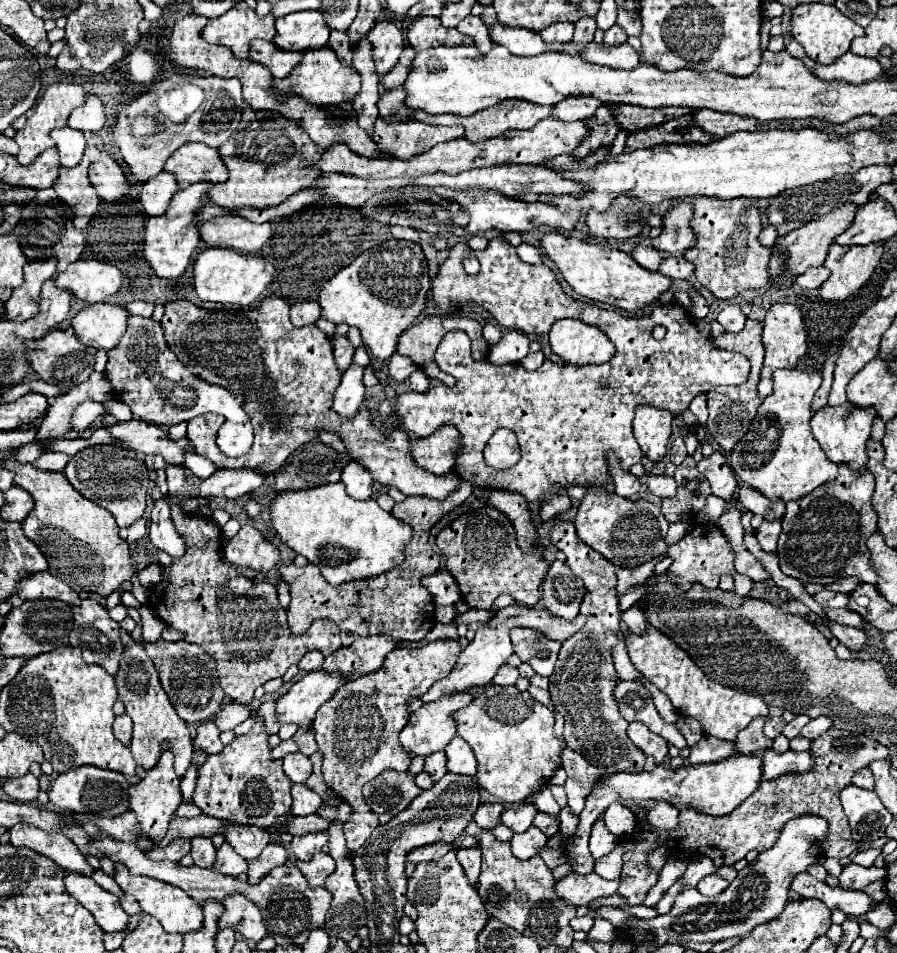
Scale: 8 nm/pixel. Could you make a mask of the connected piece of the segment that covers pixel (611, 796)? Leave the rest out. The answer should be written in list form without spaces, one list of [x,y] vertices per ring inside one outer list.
[[[737,754],[737,756],[731,756],[731,758],[727,758],[723,762],[715,762],[715,764],[701,764],[701,766],[683,764],[677,770],[655,766],[653,770],[645,770],[639,774],[623,772],[623,774],[605,776],[605,780],[601,784],[597,784],[593,794],[587,798],[585,808],[579,816],[577,832],[573,834],[571,842],[567,842],[567,862],[571,864],[571,868],[577,874],[589,874],[593,870],[595,860],[589,852],[591,828],[593,828],[595,820],[599,818],[599,814],[603,814],[607,810],[607,806],[615,800],[619,800],[621,804],[625,804],[625,802],[637,804],[641,800],[655,798],[655,800],[667,800],[677,808],[693,808],[693,810],[709,814],[709,816],[727,816],[759,788],[759,782],[761,782],[761,758],[745,756],[745,754]]]

